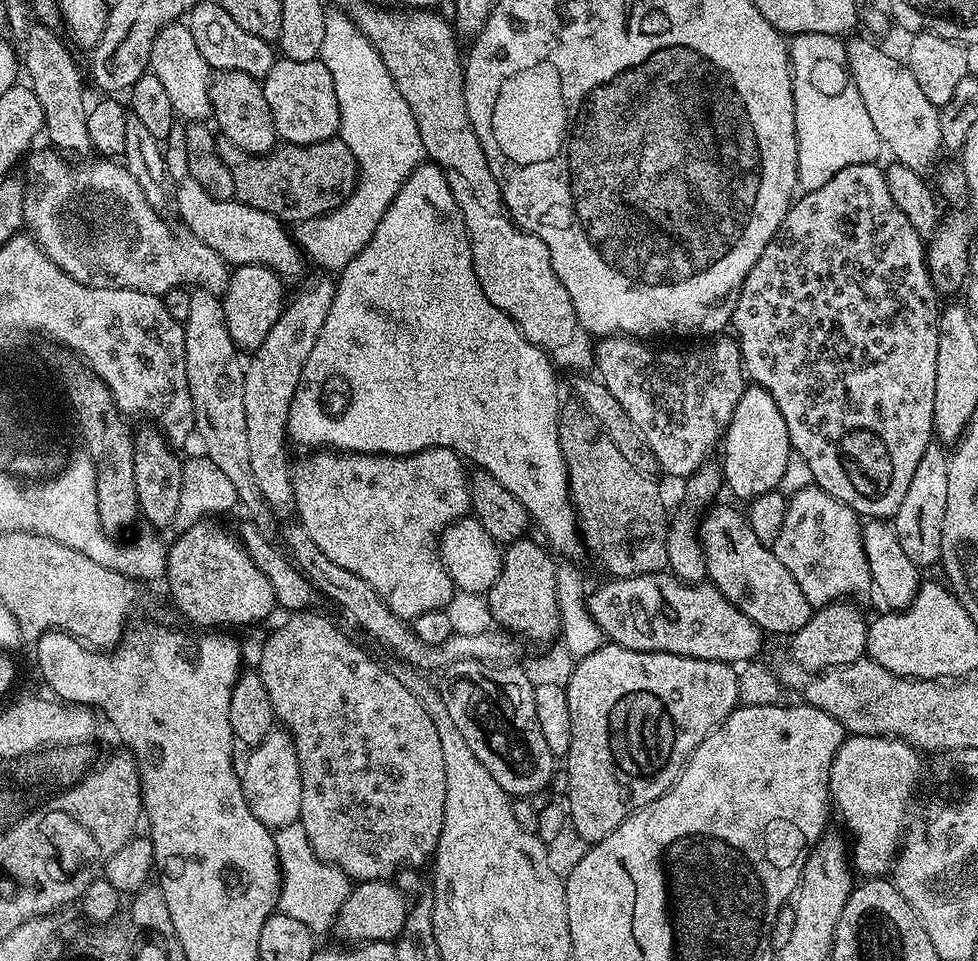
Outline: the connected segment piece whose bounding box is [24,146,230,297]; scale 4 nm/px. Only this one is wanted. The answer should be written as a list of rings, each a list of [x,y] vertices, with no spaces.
[[[37,147],[27,157],[24,228],[38,242],[50,262],[70,274],[70,278],[95,288],[142,290],[158,297],[163,297],[171,288],[185,286],[215,294],[223,293],[228,285],[229,265],[214,250],[210,250],[210,246],[193,238],[187,231],[172,232],[171,226],[160,220],[161,213],[147,201],[146,194],[123,163],[112,158],[95,158],[96,160],[86,161],[81,168],[71,168],[57,149],[43,147]]]

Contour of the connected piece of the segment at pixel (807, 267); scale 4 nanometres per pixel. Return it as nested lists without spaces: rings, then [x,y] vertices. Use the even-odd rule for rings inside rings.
[[[876,162],[846,166],[846,170],[838,170],[826,186],[803,193],[793,203],[786,218],[782,218],[782,226],[778,226],[766,250],[762,250],[762,258],[758,258],[750,274],[746,274],[731,322],[731,327],[736,328],[734,339],[740,346],[740,359],[747,379],[755,387],[767,390],[770,398],[778,402],[782,418],[786,418],[792,451],[803,458],[806,466],[810,466],[815,487],[853,508],[861,518],[895,517],[898,506],[902,506],[902,498],[906,498],[910,478],[914,478],[914,469],[922,454],[926,454],[929,444],[933,443],[934,369],[938,366],[938,326],[942,311],[941,301],[936,301],[937,290],[928,273],[925,241],[916,233],[914,226],[910,226],[910,218],[898,210],[894,198],[890,198],[888,178],[885,169],[880,166]]]

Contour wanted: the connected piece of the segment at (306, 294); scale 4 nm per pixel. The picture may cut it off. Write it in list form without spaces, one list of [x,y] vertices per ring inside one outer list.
[[[331,279],[310,281],[293,300],[291,297],[287,301],[284,313],[278,318],[278,322],[274,322],[262,346],[255,349],[253,356],[256,357],[247,361],[244,368],[246,431],[251,473],[258,482],[258,488],[265,496],[268,507],[277,513],[292,514],[296,510],[290,463],[284,457],[288,411],[300,381],[302,366],[306,358],[310,358],[310,350],[314,350],[318,334],[322,334],[322,326],[326,322],[326,314],[330,314],[330,302],[335,293],[336,285]]]

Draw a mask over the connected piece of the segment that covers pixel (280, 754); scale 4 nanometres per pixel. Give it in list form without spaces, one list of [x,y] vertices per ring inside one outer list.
[[[273,730],[266,734],[261,744],[255,745],[239,773],[240,785],[246,802],[265,827],[271,830],[285,828],[288,824],[297,823],[302,806],[302,778],[300,777],[301,759],[296,752],[296,743],[287,730]]]

